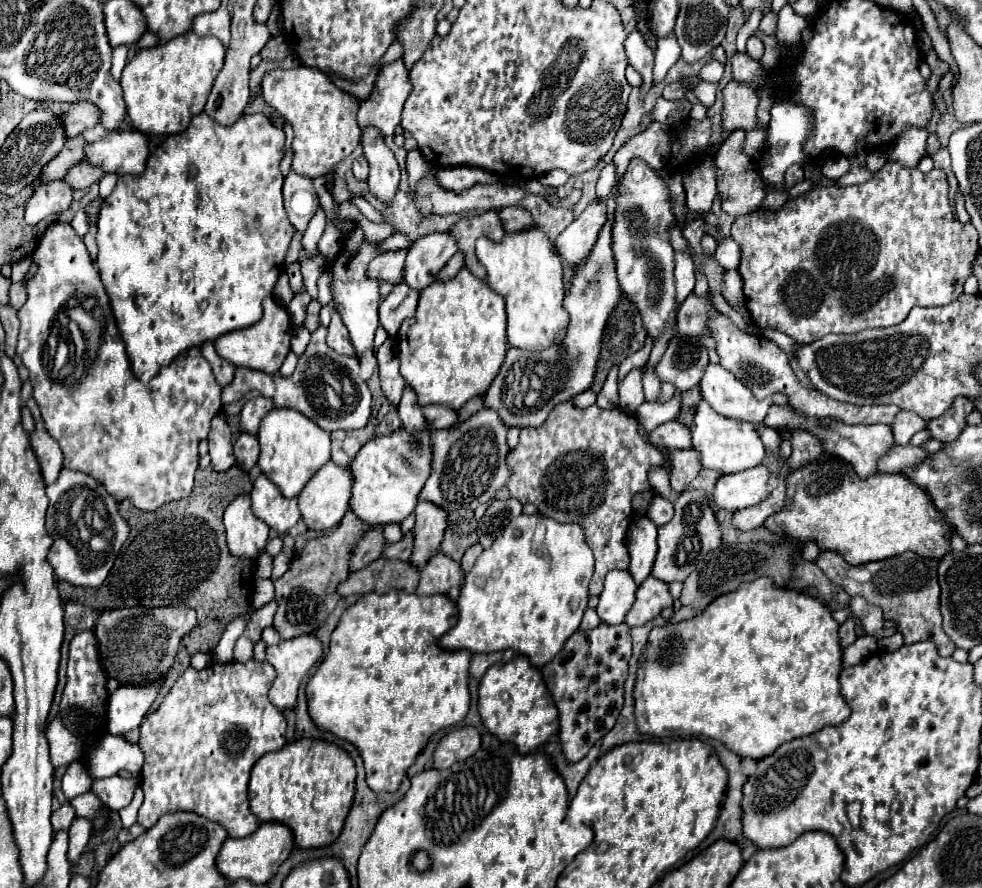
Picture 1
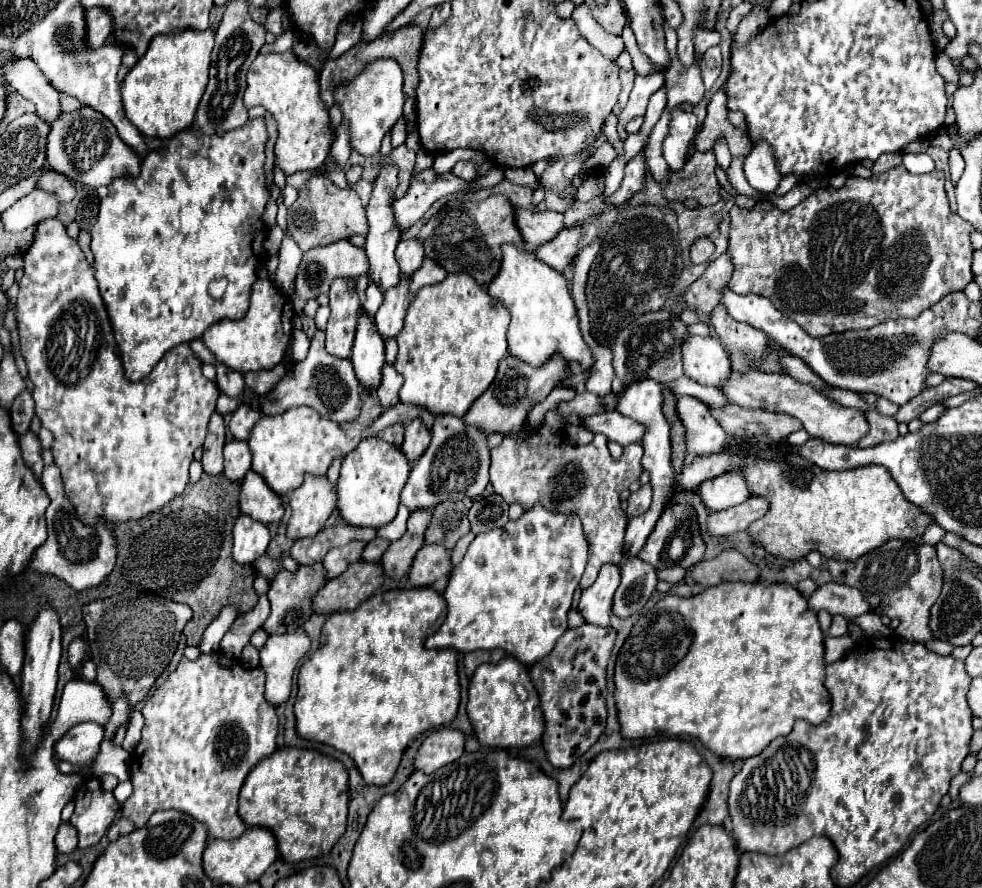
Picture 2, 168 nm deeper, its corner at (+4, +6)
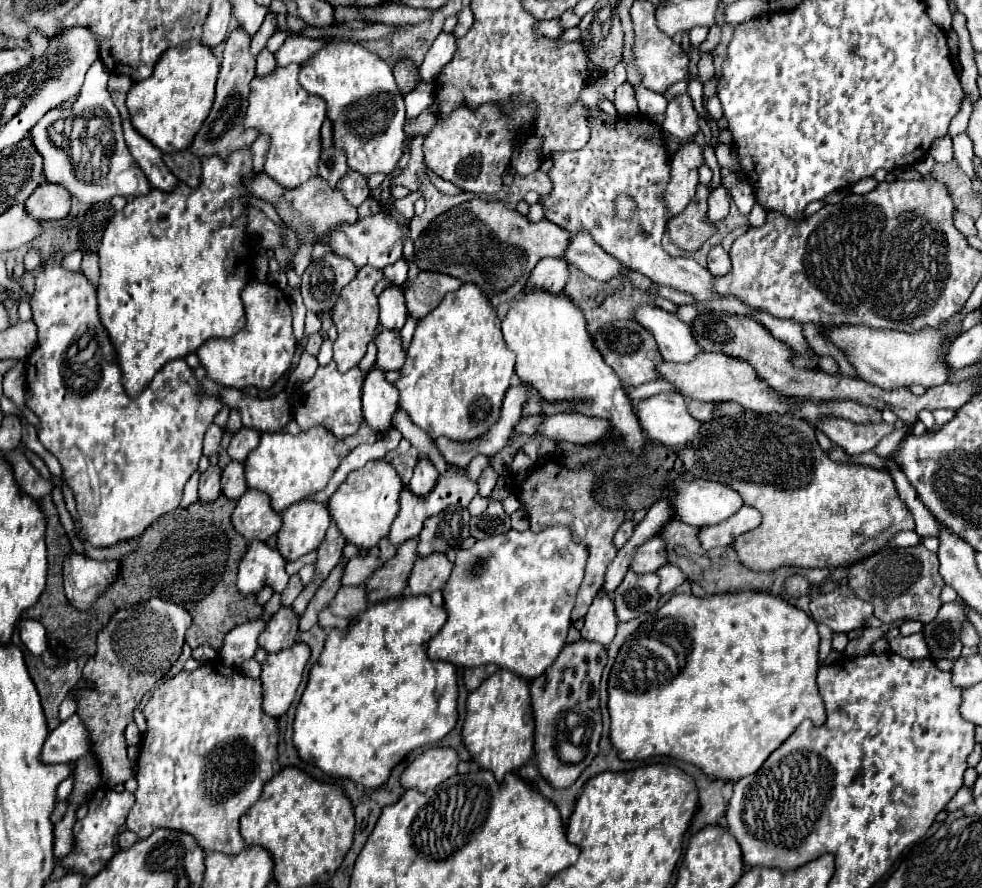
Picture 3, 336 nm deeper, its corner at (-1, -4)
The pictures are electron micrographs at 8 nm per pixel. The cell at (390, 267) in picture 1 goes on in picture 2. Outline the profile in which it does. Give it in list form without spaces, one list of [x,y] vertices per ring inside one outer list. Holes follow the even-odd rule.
[[[336,241],[336,243],[324,245],[320,249],[306,251],[302,255],[302,263],[300,263],[298,275],[296,275],[296,297],[292,299],[294,309],[300,311],[304,307],[304,301],[316,299],[318,295],[326,295],[330,289],[330,283],[336,277],[360,277],[360,275],[368,275],[368,271],[370,271],[370,263],[368,263],[364,249],[352,245],[350,241]]]

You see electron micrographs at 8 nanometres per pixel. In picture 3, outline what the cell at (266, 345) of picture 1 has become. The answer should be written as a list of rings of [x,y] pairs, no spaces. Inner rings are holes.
[[[251,281],[241,291],[241,301],[247,317],[245,327],[229,339],[205,341],[197,349],[197,357],[201,367],[207,371],[207,377],[223,387],[233,387],[233,389],[257,387],[261,391],[267,391],[283,377],[295,351],[289,299],[285,291],[273,285]]]

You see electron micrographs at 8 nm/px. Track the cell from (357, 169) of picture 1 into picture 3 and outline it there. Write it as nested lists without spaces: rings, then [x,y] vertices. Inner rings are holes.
[[[349,171],[341,181],[339,181],[339,191],[345,195],[345,199],[353,205],[359,207],[369,195],[369,187],[367,187],[367,177],[357,173],[357,171]]]

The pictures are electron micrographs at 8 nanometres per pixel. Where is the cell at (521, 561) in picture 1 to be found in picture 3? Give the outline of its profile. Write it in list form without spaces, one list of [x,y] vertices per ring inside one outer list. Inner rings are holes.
[[[563,525],[549,527],[549,529],[543,529],[539,533],[533,533],[533,531],[523,531],[523,533],[507,531],[503,535],[493,535],[493,537],[487,537],[487,539],[481,539],[469,549],[459,549],[457,551],[457,559],[453,563],[453,573],[451,573],[449,581],[445,583],[445,587],[443,587],[447,621],[441,627],[441,631],[429,641],[429,647],[427,647],[429,659],[433,659],[433,661],[447,661],[447,663],[453,663],[457,667],[459,665],[461,667],[479,667],[479,665],[495,663],[501,669],[507,669],[507,671],[511,671],[513,675],[517,675],[517,677],[521,677],[525,681],[535,679],[537,675],[541,675],[557,659],[557,655],[565,647],[565,637],[567,637],[567,631],[571,627],[569,615],[571,615],[571,609],[573,609],[573,603],[575,603],[577,587],[581,585],[581,579],[583,579],[583,571],[585,571],[585,547],[575,543],[571,539],[571,535],[569,535],[569,529],[563,527]]]

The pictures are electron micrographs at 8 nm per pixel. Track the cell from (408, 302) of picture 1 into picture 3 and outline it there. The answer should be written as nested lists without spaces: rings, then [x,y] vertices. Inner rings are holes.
[[[381,329],[379,337],[375,339],[377,345],[377,363],[375,367],[381,371],[399,371],[405,363],[405,353],[401,349],[401,337],[397,331]]]

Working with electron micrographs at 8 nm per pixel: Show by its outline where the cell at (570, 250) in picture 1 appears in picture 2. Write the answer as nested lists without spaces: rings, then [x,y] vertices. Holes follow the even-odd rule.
[[[582,223],[564,227],[554,239],[546,241],[536,249],[536,257],[544,259],[548,265],[552,265],[556,271],[562,273],[578,255],[578,243],[582,233],[584,233]]]

